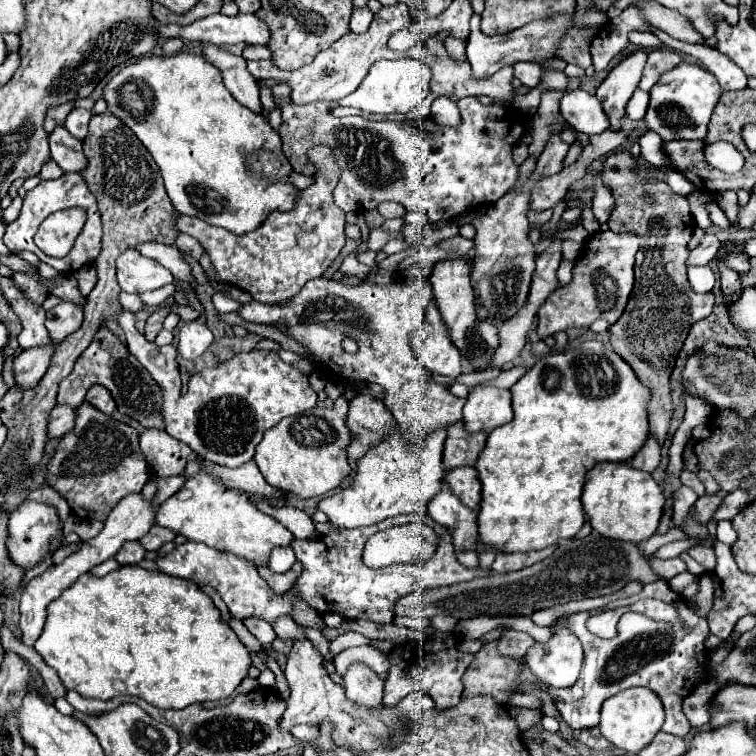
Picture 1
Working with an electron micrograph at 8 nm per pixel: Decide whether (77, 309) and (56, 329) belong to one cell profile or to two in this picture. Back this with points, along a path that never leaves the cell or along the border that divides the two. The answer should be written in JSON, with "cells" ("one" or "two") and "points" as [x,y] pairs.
{"cells":"one","points":[[72,323]]}

